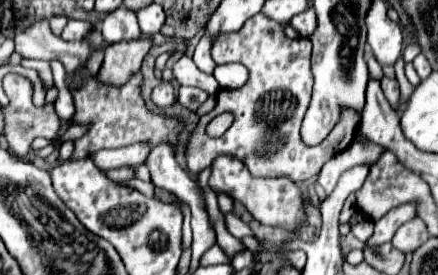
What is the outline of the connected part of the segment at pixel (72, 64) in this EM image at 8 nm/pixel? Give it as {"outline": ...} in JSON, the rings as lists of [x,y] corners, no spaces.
{"outline":[[[48,21],[34,23],[24,33],[16,35],[16,51],[20,51],[26,59],[42,59],[42,61],[60,61],[66,69],[66,75],[72,77],[80,73],[86,61],[92,55],[92,47],[84,41],[64,41],[56,37]]]}

